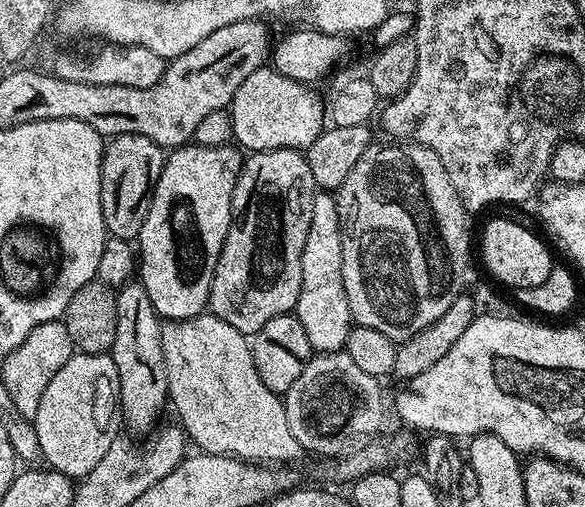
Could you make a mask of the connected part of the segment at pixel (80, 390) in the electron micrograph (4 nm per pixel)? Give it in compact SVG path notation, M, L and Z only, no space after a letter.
M75 353L68 361L64 361L64 365L58 370L56 377L52 377L52 381L48 384L48 389L44 389L44 397L40 397L40 409L36 409L36 417L32 422L36 429L36 437L40 437L41 458L43 460L46 459L45 466L51 471L64 473L75 481L85 479L88 473L92 473L92 469L96 469L96 464L104 458L104 453L108 453L108 449L112 449L112 445L120 437L121 431L118 430L123 430L124 427L122 398L120 397L120 377L116 373L114 358L109 353L104 355L83 355L81 353Z

